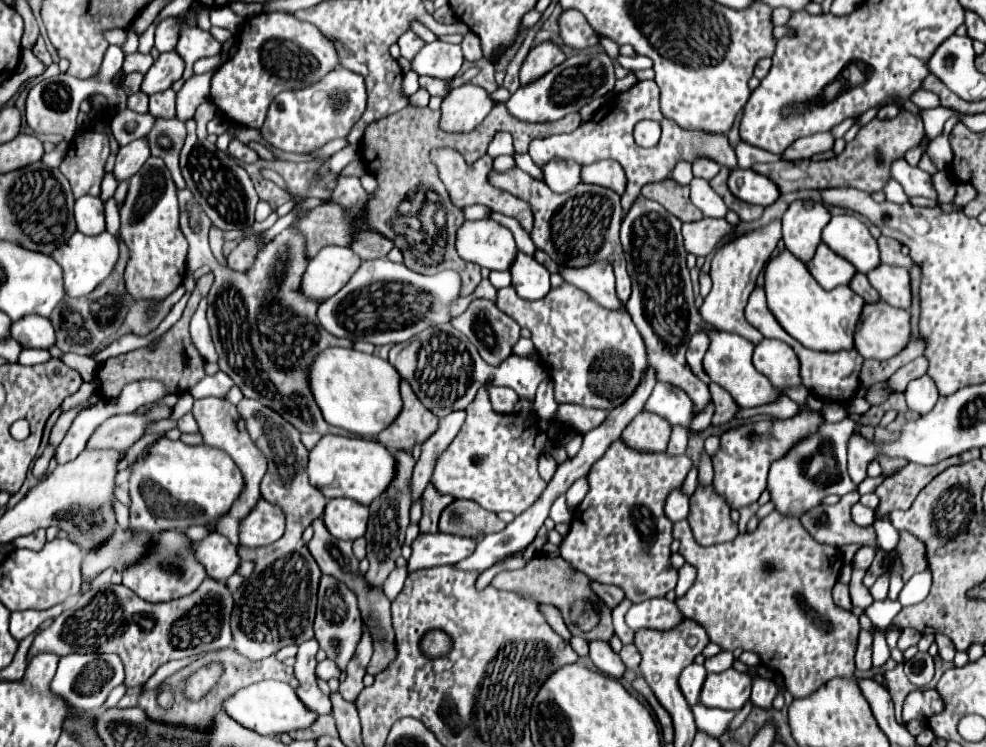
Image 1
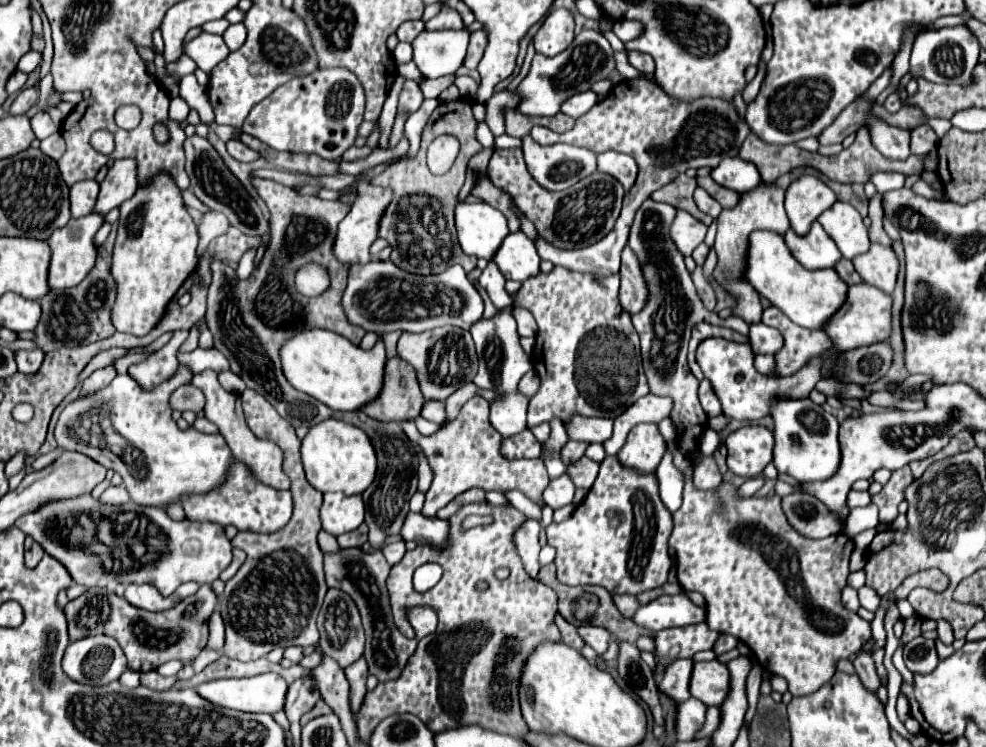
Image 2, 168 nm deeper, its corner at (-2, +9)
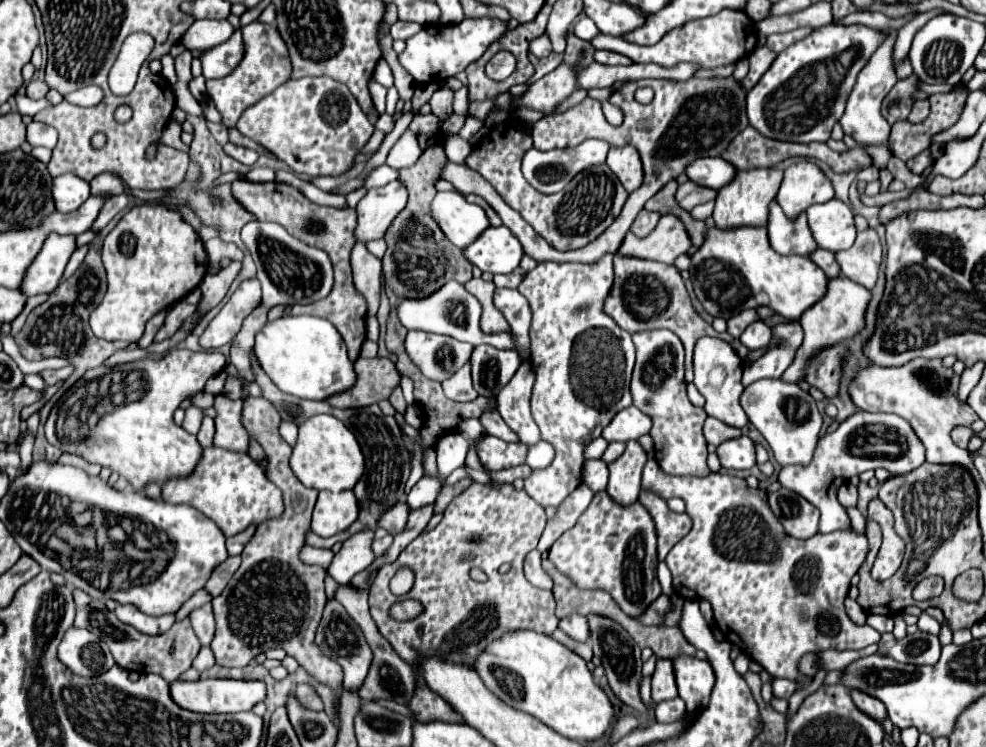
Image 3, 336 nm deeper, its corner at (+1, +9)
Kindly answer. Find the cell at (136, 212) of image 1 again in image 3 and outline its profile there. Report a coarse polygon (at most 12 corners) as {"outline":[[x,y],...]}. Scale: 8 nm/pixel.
{"outline":[[131,209],[103,243],[93,333],[137,343],[207,273],[169,209]]}

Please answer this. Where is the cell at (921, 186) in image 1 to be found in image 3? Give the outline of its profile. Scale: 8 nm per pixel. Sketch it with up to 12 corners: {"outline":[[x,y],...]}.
{"outline":[[893,37],[859,73],[843,133],[861,147],[889,149],[891,125],[881,101],[897,83]]}

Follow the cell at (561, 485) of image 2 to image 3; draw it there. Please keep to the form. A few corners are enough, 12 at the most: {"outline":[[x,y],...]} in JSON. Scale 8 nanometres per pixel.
{"outline":[[613,255],[543,261],[531,415],[557,451],[543,507],[581,485],[583,447],[633,405],[631,333],[603,311]]}

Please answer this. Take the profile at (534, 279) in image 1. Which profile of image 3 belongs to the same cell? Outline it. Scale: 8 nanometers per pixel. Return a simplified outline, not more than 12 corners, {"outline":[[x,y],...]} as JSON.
{"outline":[[489,227],[463,253],[481,271],[513,273],[525,255],[507,227]]}

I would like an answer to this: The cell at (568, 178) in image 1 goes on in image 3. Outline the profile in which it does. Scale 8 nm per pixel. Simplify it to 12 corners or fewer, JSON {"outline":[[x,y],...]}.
{"outline":[[587,139],[577,147],[523,155],[523,175],[553,195],[581,171],[601,165],[609,145]]}

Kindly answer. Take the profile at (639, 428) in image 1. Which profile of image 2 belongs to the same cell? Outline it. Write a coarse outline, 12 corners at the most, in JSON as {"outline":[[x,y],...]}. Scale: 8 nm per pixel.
{"outline":[[636,425],[618,461],[656,471],[666,443],[656,425]]}

